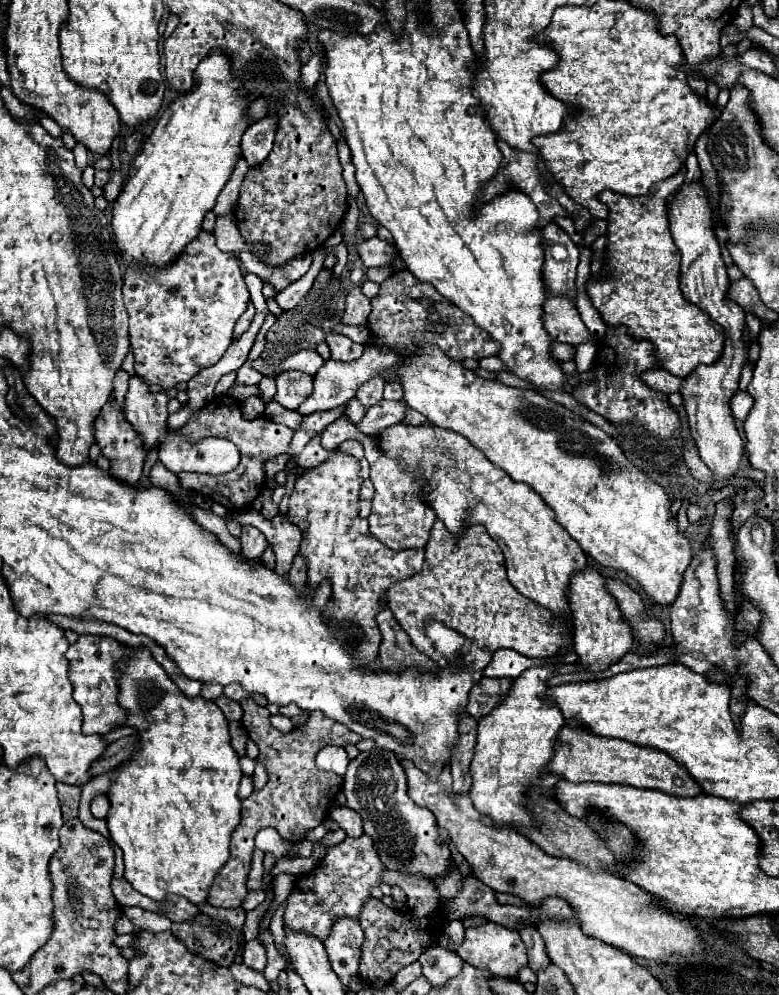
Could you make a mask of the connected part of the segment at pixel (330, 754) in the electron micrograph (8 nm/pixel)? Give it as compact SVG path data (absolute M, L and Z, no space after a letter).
M327 746L325 750L321 750L321 752L317 754L317 766L319 766L321 770L329 770L329 772L335 772L335 774L339 774L339 776L345 776L347 764L349 764L349 758L347 758L345 748Z

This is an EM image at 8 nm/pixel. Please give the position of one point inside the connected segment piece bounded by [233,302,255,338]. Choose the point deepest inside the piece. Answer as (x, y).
(243, 323)

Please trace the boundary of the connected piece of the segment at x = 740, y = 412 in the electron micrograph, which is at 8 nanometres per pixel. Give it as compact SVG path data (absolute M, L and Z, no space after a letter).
M739 390L737 396L733 396L733 400L731 400L731 408L733 408L735 420L743 422L743 420L747 418L751 406L753 406L753 398L751 398L747 392L741 392L741 390Z

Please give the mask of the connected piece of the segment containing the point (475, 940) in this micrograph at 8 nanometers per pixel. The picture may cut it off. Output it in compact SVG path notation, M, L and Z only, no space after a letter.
M489 921L479 928L469 928L465 932L465 942L459 946L457 952L465 962L477 966L477 968L487 968L495 976L505 976L505 978L517 978L517 972L523 964L527 964L527 950L525 944L519 936L519 932L509 932L509 928L501 928L501 925Z

